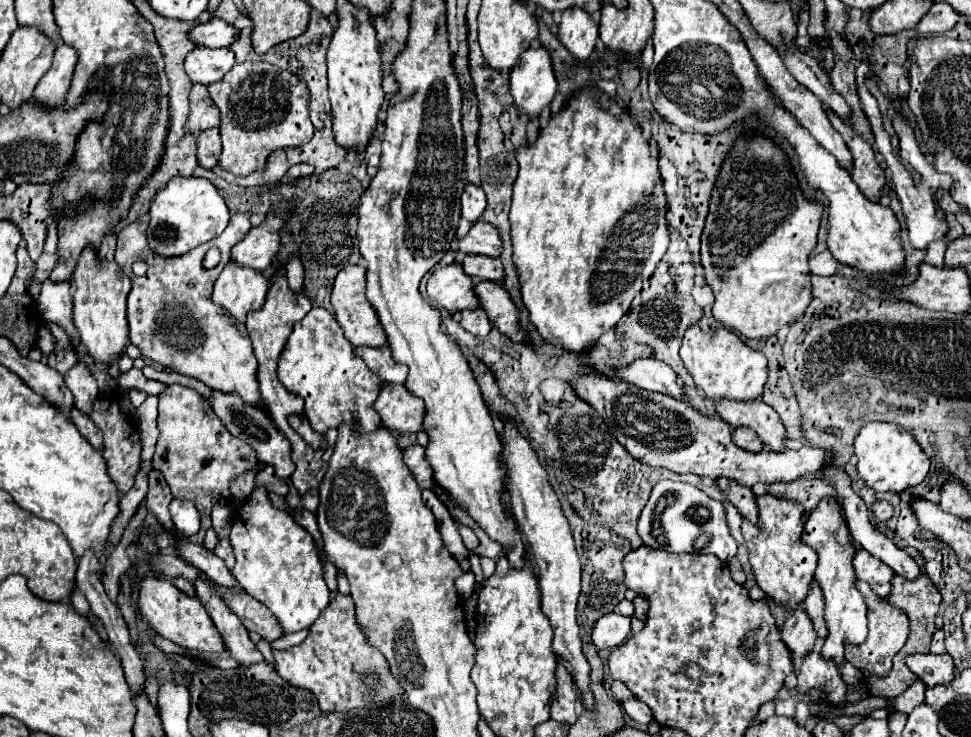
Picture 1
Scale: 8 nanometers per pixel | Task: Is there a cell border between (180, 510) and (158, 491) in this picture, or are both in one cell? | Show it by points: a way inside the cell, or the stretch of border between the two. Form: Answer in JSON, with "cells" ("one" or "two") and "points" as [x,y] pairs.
{"cells":"two","points":[[173,498],[172,502],[170,503],[169,509],[170,515],[172,515],[172,521],[174,521],[175,530],[177,530],[177,534]]}

